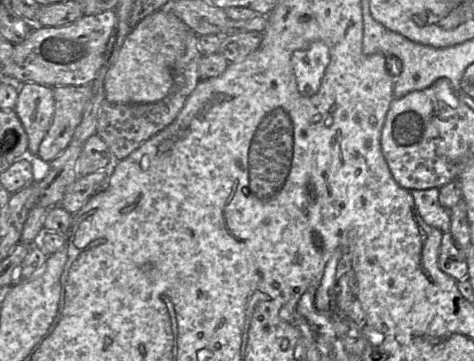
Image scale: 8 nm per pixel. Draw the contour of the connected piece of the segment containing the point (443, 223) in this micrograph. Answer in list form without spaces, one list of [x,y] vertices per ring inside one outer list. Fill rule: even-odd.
[[[414,189],[411,190],[418,213],[430,226],[433,226],[443,233],[450,232],[450,210],[439,202],[439,189]]]

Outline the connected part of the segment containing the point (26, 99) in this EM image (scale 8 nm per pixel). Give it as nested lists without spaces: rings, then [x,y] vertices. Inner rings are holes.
[[[32,82],[20,84],[14,110],[28,136],[28,155],[37,158],[39,145],[51,125],[54,114],[53,88]]]

